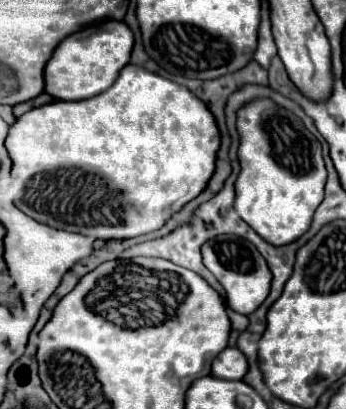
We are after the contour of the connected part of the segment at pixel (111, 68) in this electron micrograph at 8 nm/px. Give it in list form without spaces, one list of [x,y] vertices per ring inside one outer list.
[[[116,20],[88,26],[86,30],[68,36],[56,48],[56,54],[50,58],[44,70],[46,92],[58,100],[86,100],[96,94],[102,94],[116,82],[120,70],[130,62],[132,46],[132,30],[124,22]]]

